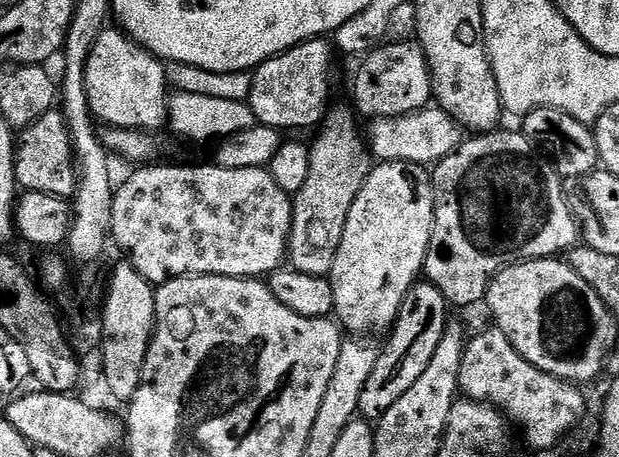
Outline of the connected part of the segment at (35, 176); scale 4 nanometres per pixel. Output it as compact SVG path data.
M61 111L44 114L40 122L21 133L16 144L16 175L27 192L43 192L53 196L73 197L76 192L76 157L70 130Z

